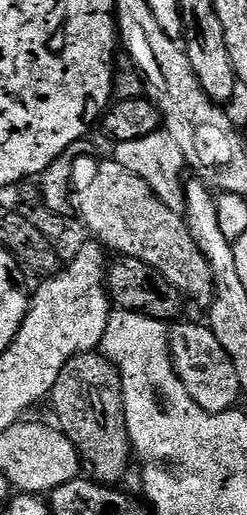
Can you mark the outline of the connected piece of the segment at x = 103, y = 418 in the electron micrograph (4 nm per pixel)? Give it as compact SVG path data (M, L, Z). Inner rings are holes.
M82 352L69 358L49 389L49 401L62 430L79 452L82 471L92 481L115 486L127 470L133 449L126 432L120 373L110 361L96 354Z

